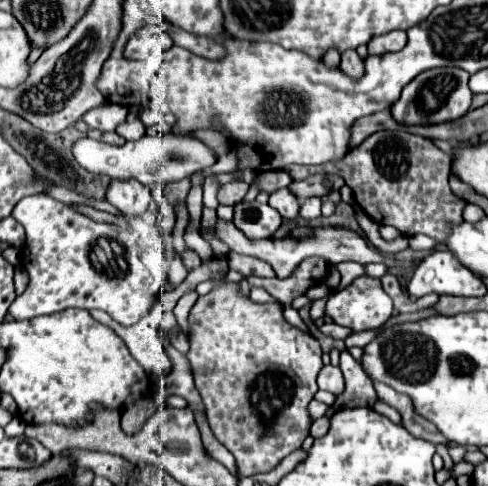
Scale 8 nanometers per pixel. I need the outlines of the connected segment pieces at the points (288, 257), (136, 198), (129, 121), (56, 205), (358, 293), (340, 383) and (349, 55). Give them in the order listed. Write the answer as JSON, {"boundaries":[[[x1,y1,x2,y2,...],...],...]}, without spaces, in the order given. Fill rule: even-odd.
{"boundaries":[[[216,217,216,223,214,223,214,237,218,237,220,241,224,241,228,245,228,249,232,253,246,253,250,257,258,257,266,263,272,265,272,269,276,271,276,277,284,279,292,273,292,269,306,257,326,257,326,261,330,261,330,265,338,265,342,261,356,261,356,263,362,263,362,265,368,265,368,263,386,263,388,267,402,267,406,271,406,277,404,279,410,279,412,277,412,263,398,263,394,259,386,259,382,257,380,251,372,249,364,237,360,237,358,233,354,231,348,231,348,229,332,229,332,227,316,227,316,229,310,229,310,233,306,237,300,237,300,239,294,239,294,237,284,237,284,239,260,239,260,241,252,241,248,237,244,237,242,231,236,229,236,225,232,221,224,221,224,219,218,219]],[[112,179,106,189,106,201,110,201,122,213,134,215,134,217,144,215,154,205,150,189,144,185,138,185,138,181]],[[136,105,134,109,128,109,128,117,124,121,124,125,120,125,118,133,124,137,124,139,140,139,144,133,146,133,146,127,144,123,140,121,140,107]],[[44,193,18,201,12,217,26,229,22,265,30,277,26,291,8,309,16,321,68,307,102,309,124,327,134,325,144,315,144,305,152,293,152,273,130,231,94,221]],[[364,275,328,299,326,315,352,331,376,329,390,319,392,299,384,293,380,279]],[[326,365,326,367,320,371,320,375,318,375,318,387,336,396,341,394,344,391,345,384,340,369,334,367,334,365]],[[350,49,350,51,344,51,344,53,342,53,340,69,342,69,342,73,346,73,348,77,358,79,358,77,362,77,362,73,364,73,364,61,358,57,356,51]]]}

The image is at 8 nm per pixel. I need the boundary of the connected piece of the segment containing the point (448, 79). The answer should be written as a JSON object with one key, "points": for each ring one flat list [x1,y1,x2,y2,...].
{"points":[[454,67,430,69,426,73,420,73,402,89,400,99,392,105,394,119,406,125,434,125,466,115,472,99,472,91,468,89,468,77,470,75,466,71]]}

